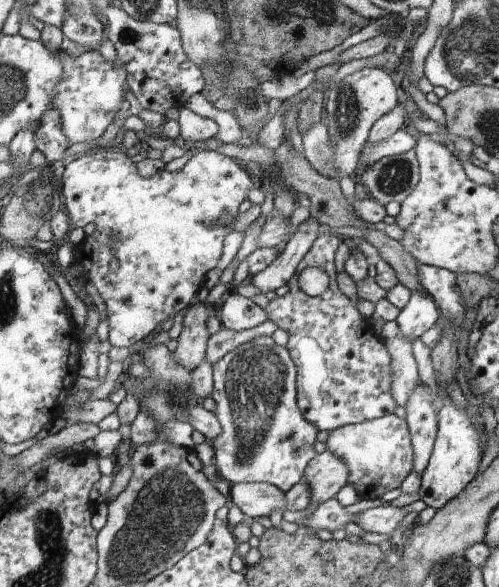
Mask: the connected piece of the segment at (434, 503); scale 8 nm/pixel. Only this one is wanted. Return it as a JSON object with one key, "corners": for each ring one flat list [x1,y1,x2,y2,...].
{"corners":[[455,404,443,406,438,411,438,430,434,448,427,467,422,473,420,490,422,499,429,507,439,509,465,491,467,485,475,479,481,463,481,447,479,447,479,431,481,417,471,417,471,413,463,413]]}

